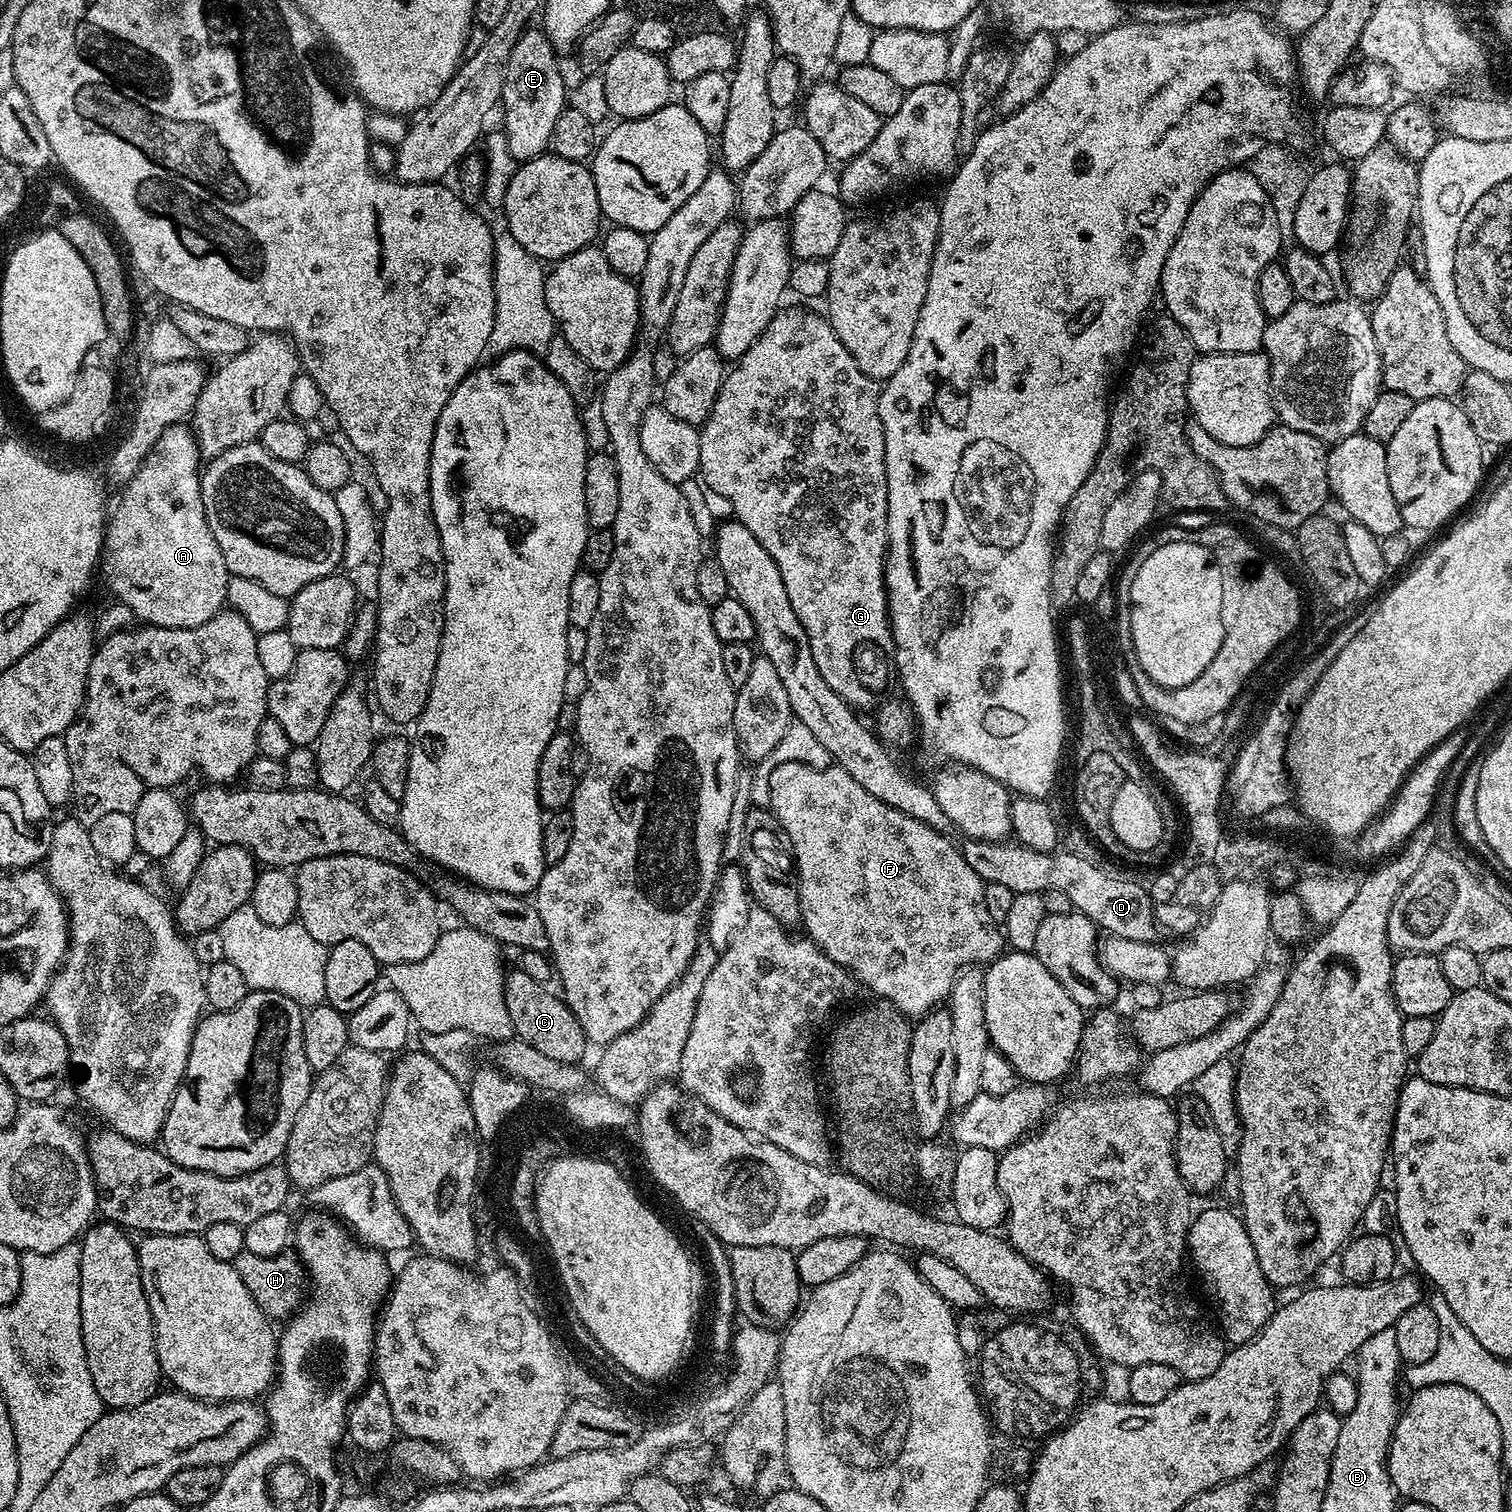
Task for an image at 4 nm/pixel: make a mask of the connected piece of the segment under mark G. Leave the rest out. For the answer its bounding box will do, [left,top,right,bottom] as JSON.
[698,306,892,710]

